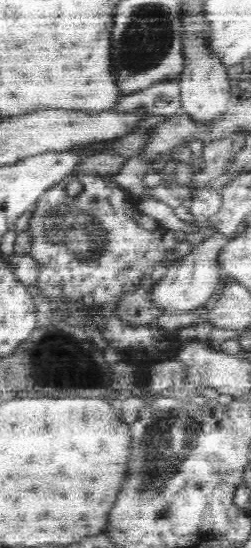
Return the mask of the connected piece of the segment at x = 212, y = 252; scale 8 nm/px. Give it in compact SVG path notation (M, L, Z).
M215 231L193 246L191 252L176 264L163 269L156 276L156 282L151 289L153 299L161 307L170 309L173 313L183 313L203 306L225 280L220 267L220 255L232 237L221 231Z

